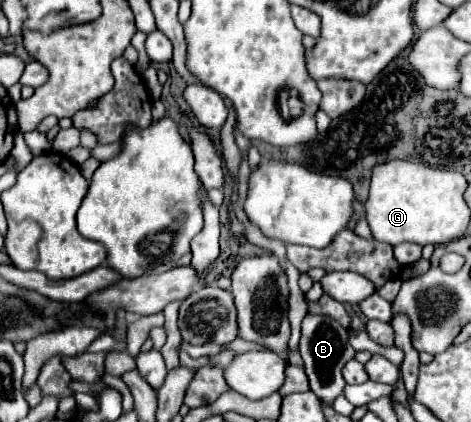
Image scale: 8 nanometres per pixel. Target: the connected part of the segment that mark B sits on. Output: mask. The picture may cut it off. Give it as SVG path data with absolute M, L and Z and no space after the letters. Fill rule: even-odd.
M306 314L306 318L302 320L300 356L304 360L304 372L310 380L310 390L318 398L332 402L336 396L342 394L342 390L346 386L346 382L342 378L342 368L346 366L348 360L352 360L356 356L356 350L348 344L348 330L346 328L338 326L338 322L334 322L334 318Z

